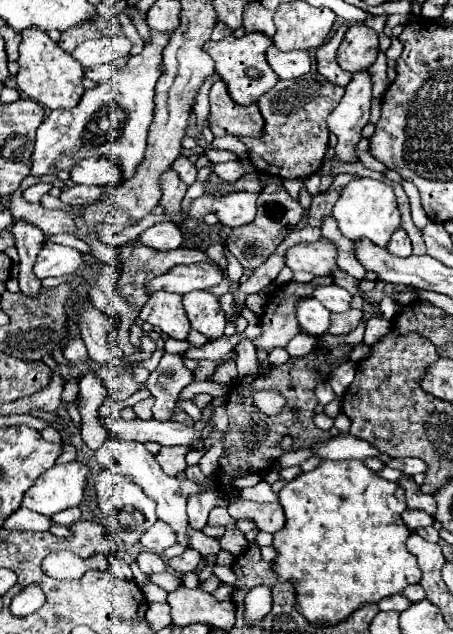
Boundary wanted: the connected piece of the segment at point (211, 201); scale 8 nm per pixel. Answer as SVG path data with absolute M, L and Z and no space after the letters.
M236 192L236 194L226 194L226 196L212 196L212 194L202 194L192 200L188 208L188 218L202 220L208 212L216 214L220 224L228 228L244 226L250 224L256 216L256 194L248 192Z

